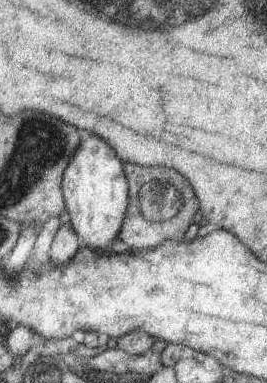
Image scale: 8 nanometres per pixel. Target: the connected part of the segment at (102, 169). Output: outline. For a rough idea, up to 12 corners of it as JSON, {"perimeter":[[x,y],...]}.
{"perimeter":[[90,133],[63,171],[80,245],[111,253],[127,208],[122,161]]}

